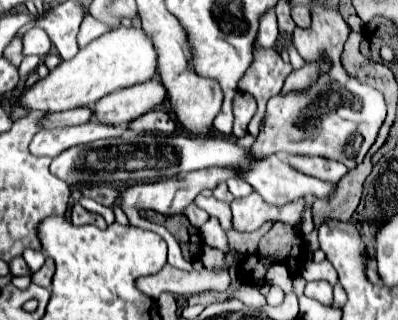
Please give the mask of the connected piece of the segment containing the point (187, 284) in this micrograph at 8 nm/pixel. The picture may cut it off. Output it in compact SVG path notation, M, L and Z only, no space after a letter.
M165 264L165 268L153 276L143 276L137 278L137 288L157 300L159 294L163 292L171 292L177 296L191 296L191 294L199 294L199 292L207 292L207 290L225 290L229 286L231 278L227 272L211 272L211 270L203 270L203 272L183 272L177 270L169 264Z

